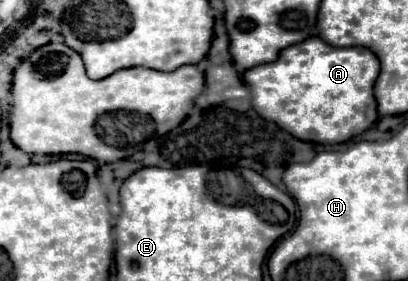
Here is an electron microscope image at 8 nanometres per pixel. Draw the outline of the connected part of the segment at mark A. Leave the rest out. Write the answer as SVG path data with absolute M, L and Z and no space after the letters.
M309 37L297 45L283 49L273 63L263 63L259 67L251 67L243 73L243 83L251 93L253 109L273 123L277 123L283 131L291 133L301 141L313 143L343 143L377 121L377 105L373 97L373 83L379 75L377 57L365 47L331 47L319 37Z

